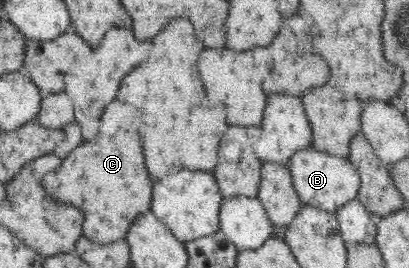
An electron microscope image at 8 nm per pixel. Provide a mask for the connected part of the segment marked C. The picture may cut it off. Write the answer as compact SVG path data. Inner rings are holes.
M119 101L109 103L101 117L101 131L97 135L97 141L83 143L81 147L77 147L65 161L60 159L61 167L55 173L47 173L42 178L42 191L45 191L49 199L81 209L84 215L82 235L97 243L109 244L113 241L125 240L126 230L133 225L134 218L151 210L149 203L153 181L149 179L145 167L145 159L141 153L143 147L139 135L133 129L133 119L135 117Z

